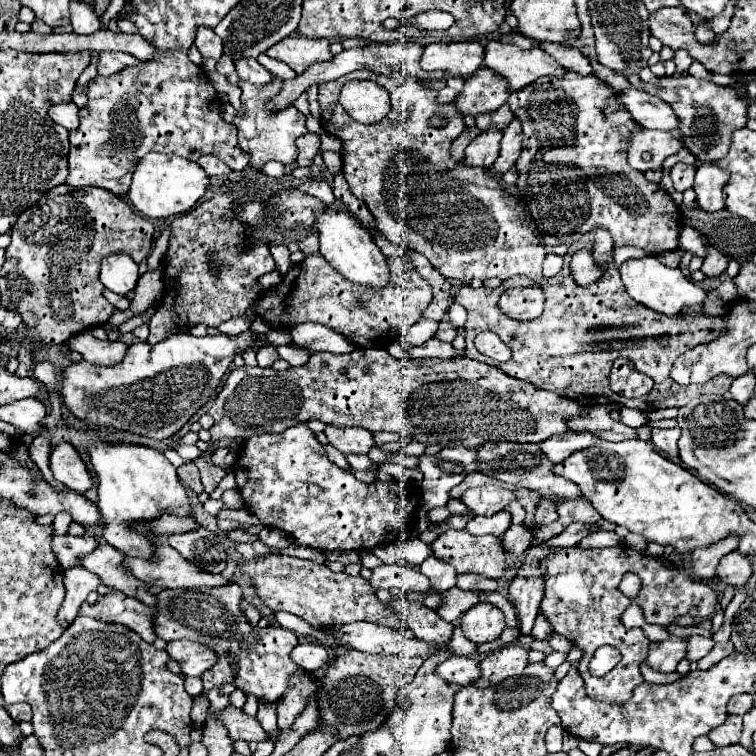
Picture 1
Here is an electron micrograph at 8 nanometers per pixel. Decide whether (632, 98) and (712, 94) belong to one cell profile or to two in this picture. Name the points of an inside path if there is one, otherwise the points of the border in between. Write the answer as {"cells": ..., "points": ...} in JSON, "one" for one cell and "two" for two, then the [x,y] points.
{"cells":"two","points":[[654,92],[665,103],[671,105],[677,117],[679,117],[680,127],[678,132]]}

